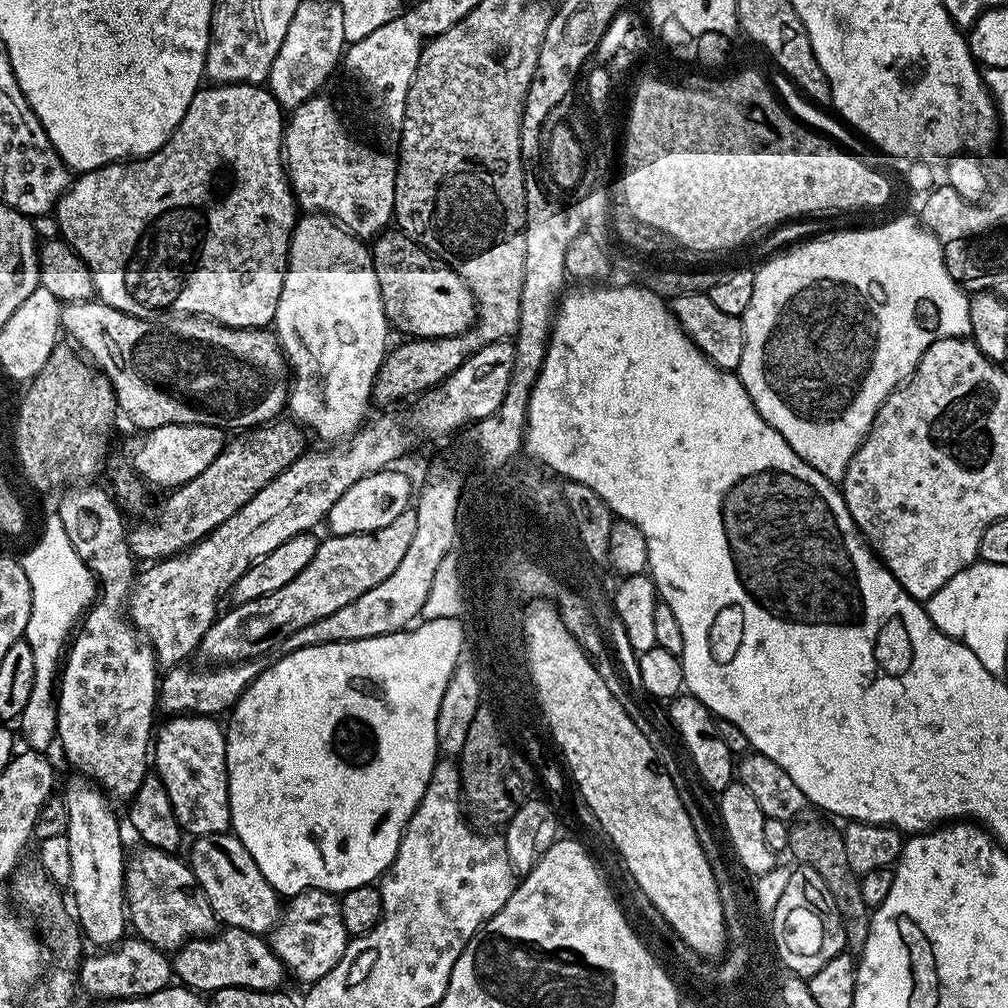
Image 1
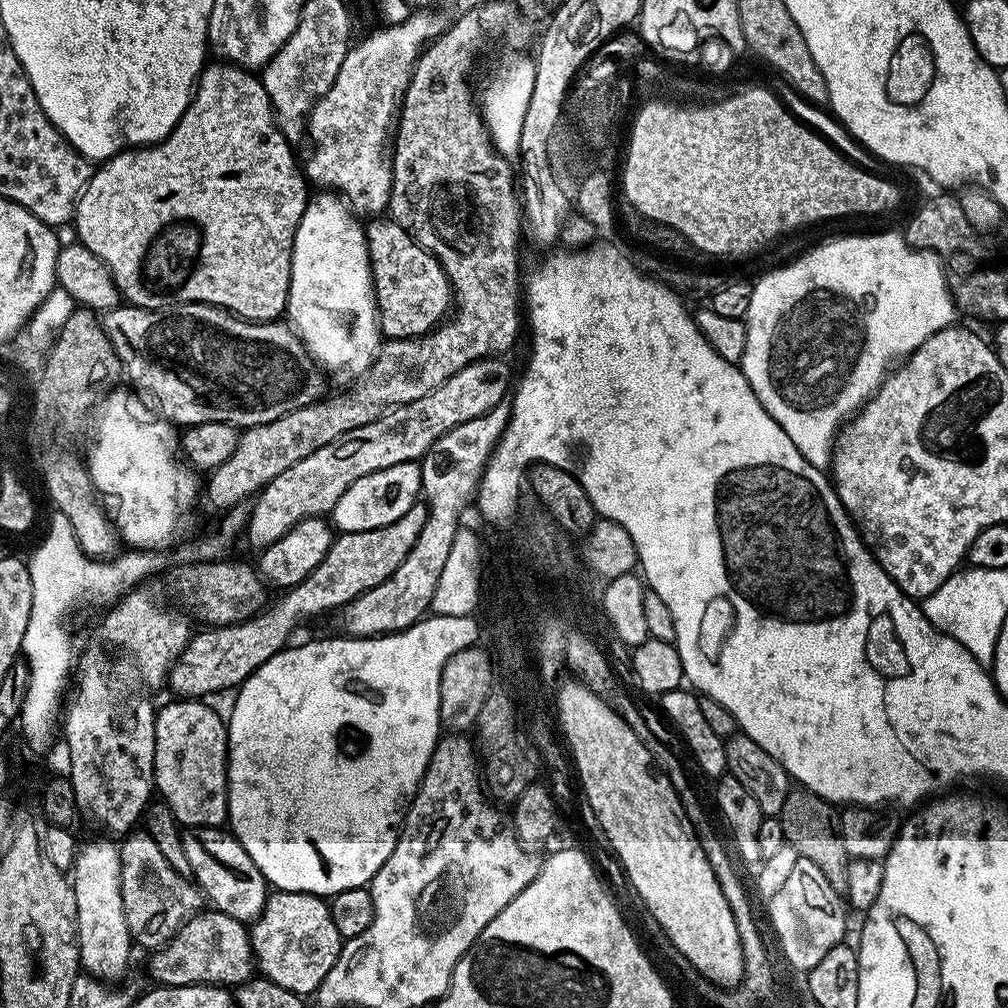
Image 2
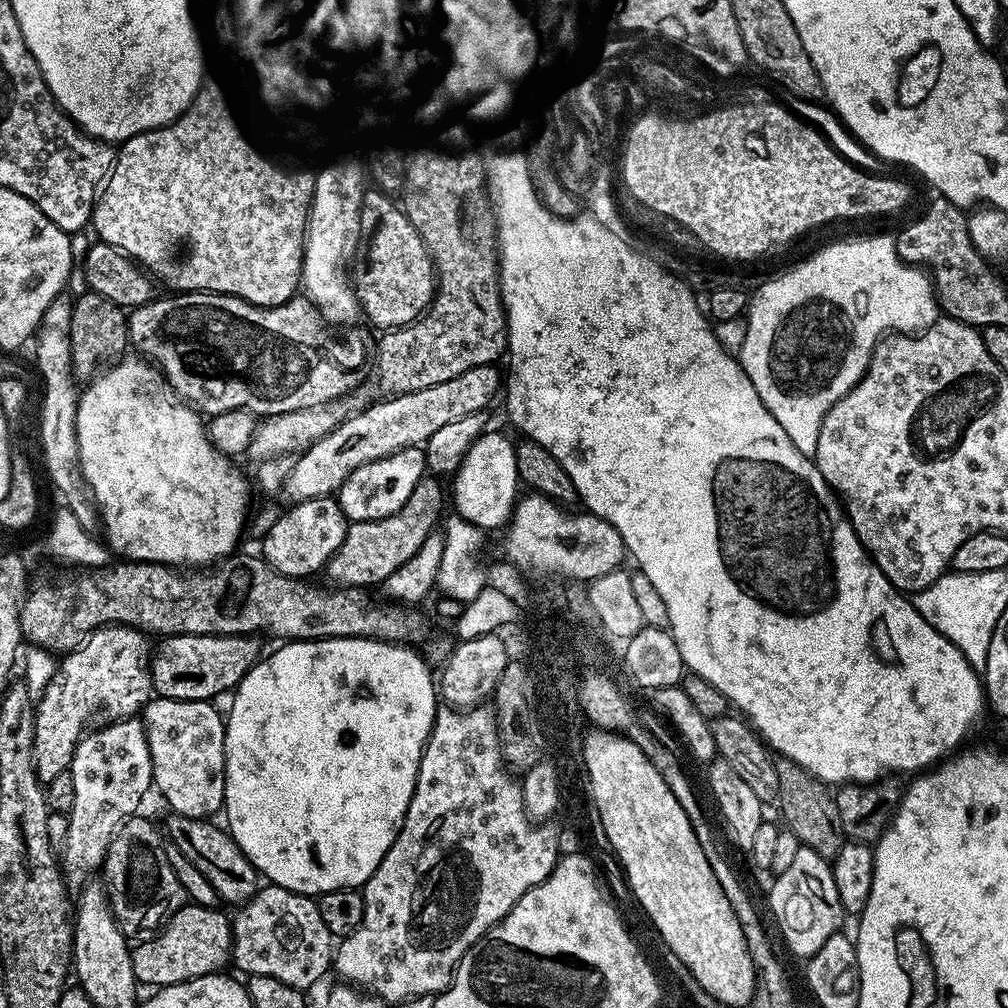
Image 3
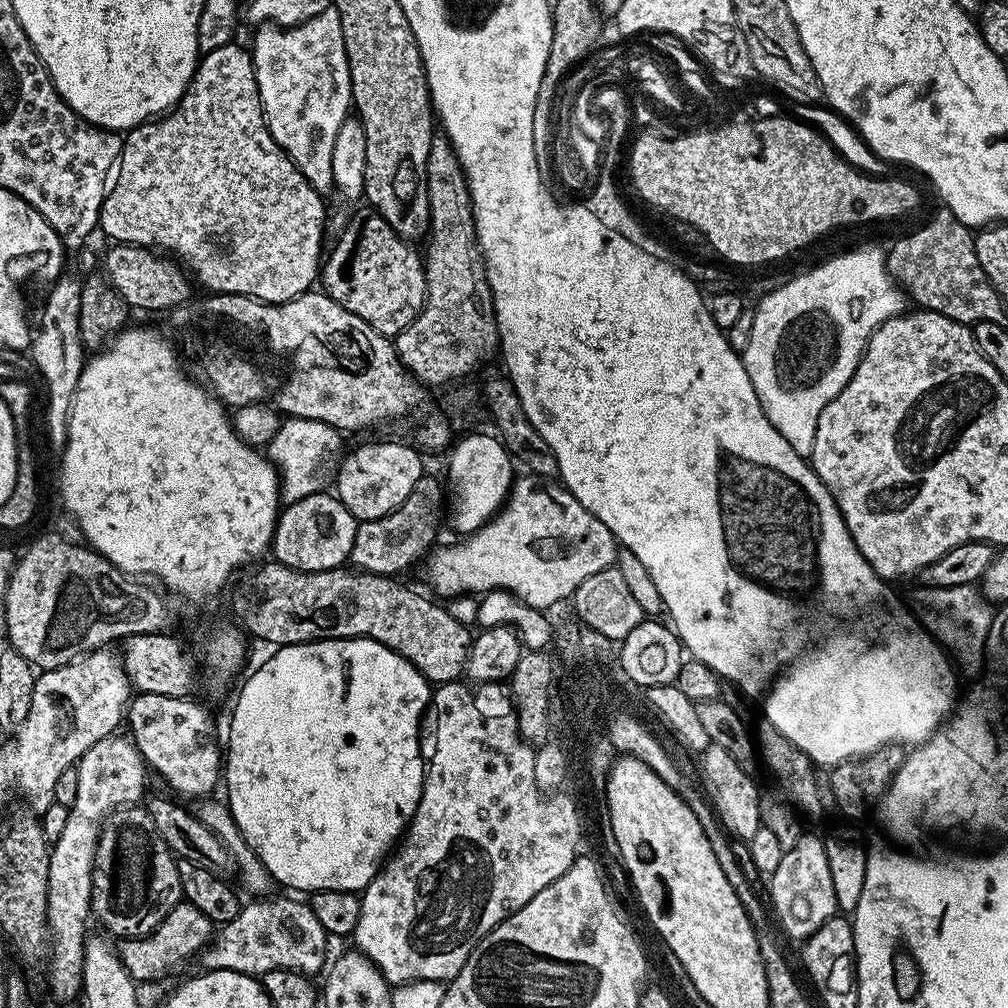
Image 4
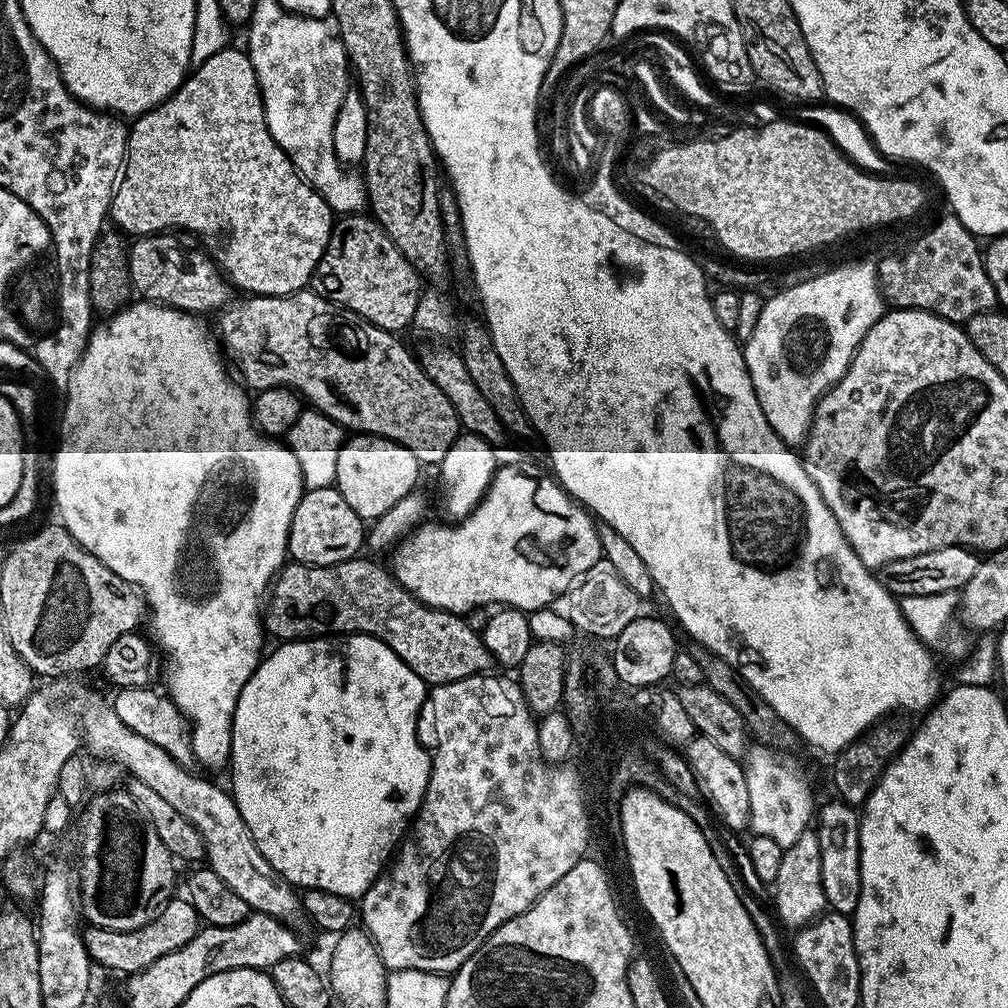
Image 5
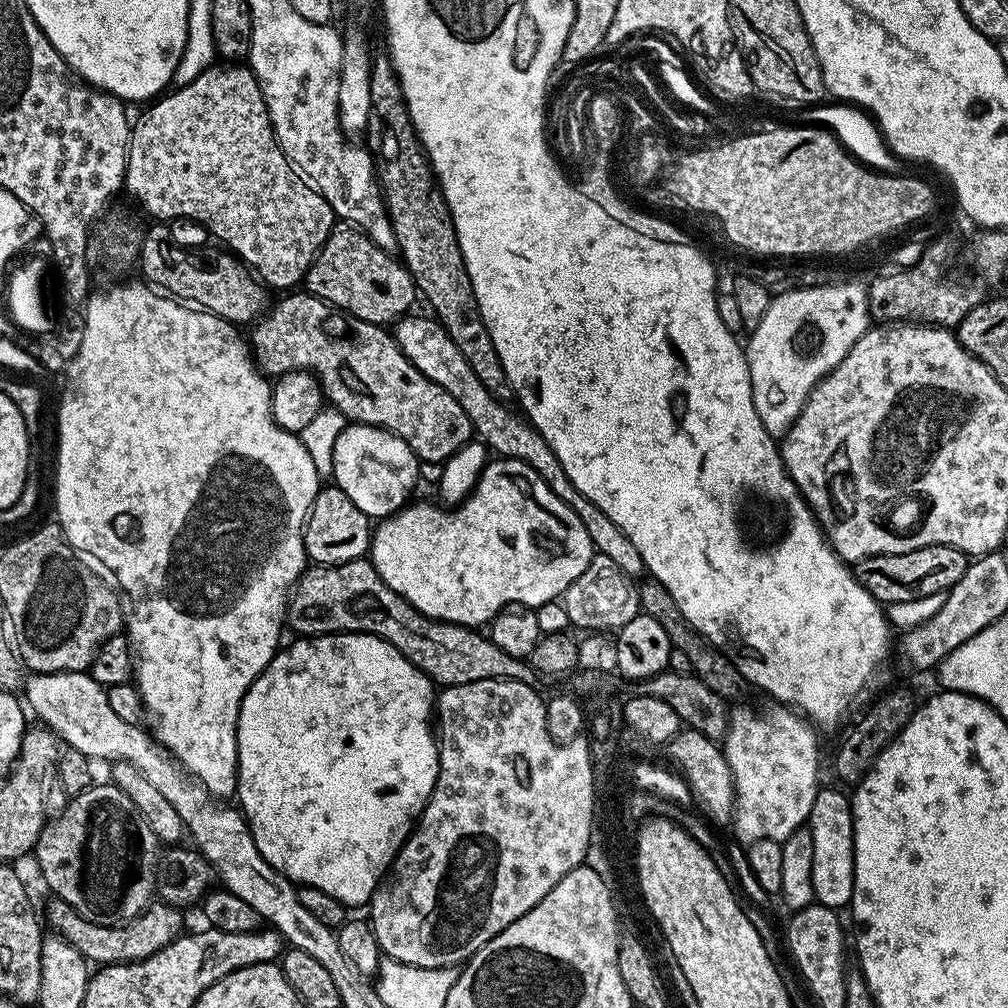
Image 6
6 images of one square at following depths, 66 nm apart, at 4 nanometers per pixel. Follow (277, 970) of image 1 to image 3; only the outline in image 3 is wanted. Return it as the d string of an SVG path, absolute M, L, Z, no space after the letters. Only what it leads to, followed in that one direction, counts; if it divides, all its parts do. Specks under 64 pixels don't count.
M185 902L174 918L154 938L139 941L132 948L132 965L141 985L163 986L202 978L211 972L223 973L232 960L232 920L219 907L207 908Z

